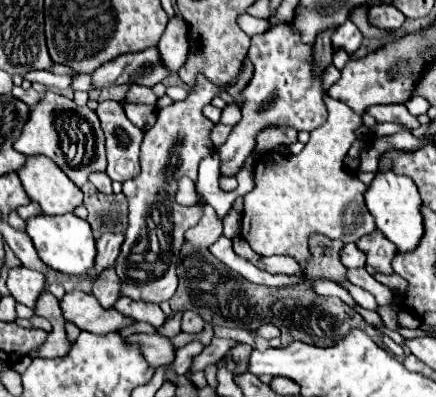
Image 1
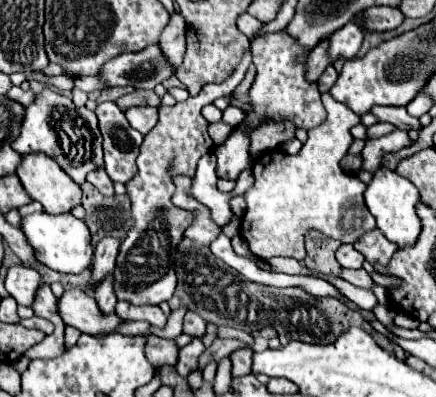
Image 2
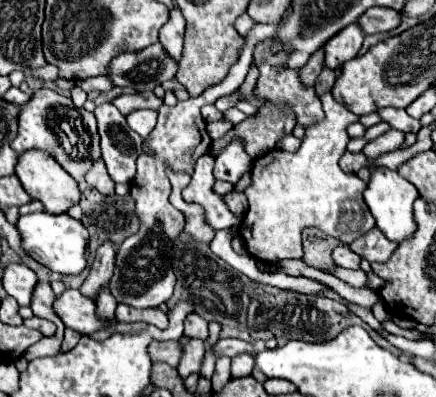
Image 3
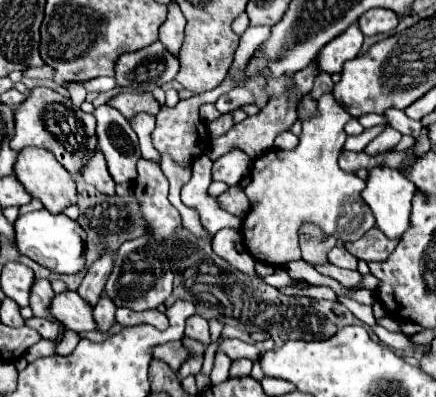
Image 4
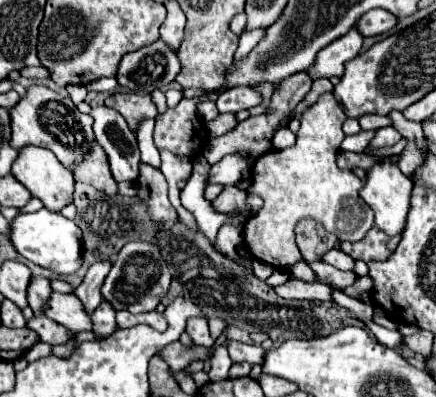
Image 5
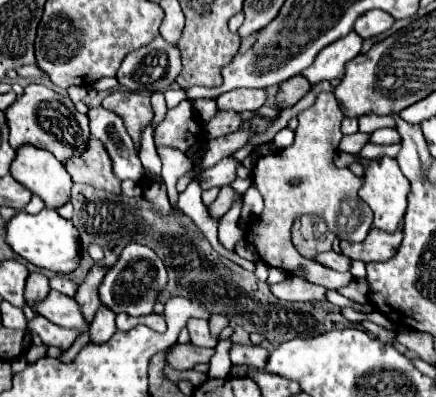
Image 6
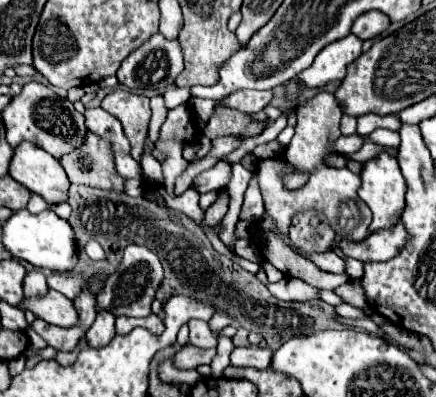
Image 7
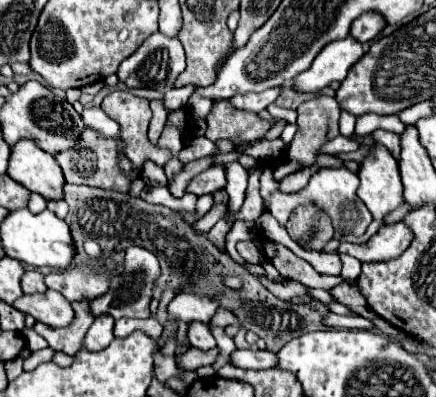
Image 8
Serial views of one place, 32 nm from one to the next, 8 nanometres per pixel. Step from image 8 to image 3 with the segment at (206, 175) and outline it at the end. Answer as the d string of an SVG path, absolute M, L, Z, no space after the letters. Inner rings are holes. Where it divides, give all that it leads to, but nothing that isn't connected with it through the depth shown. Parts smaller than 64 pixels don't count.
M240 138L230 140L226 148L222 148L216 156L216 166L214 166L214 176L218 180L226 180L236 184L238 178L248 172L252 166L252 158L244 150L244 142Z

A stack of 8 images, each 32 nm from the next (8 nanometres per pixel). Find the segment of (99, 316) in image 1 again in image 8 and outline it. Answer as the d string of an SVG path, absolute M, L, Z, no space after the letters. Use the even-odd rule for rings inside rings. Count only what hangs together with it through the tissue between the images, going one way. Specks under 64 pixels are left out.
M56 290L22 296L22 300L14 304L14 308L24 314L32 314L38 322L44 322L48 326L68 326L74 320L72 304Z

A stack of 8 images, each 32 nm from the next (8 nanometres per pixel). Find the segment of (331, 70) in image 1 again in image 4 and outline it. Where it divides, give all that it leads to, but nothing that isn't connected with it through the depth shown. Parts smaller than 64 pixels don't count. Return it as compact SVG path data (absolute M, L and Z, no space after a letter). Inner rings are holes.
M320 73L314 81L314 86L310 92L310 95L315 100L318 100L320 96L325 93L332 92L334 83L332 81L332 75L328 73Z

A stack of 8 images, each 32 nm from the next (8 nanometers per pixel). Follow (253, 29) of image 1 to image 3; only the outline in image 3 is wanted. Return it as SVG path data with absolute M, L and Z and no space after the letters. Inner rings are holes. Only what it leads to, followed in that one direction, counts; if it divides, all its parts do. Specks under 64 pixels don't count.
M242 14L242 16L238 16L238 20L236 20L236 24L234 24L234 28L244 36L244 34L248 34L252 28L256 26L256 22L248 16L248 14Z

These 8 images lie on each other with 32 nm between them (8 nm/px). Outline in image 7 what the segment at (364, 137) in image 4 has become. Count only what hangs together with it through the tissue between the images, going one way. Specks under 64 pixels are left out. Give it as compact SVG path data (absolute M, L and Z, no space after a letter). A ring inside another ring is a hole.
M352 134L352 136L340 136L340 140L334 144L332 152L338 152L338 154L354 154L362 148L364 144L364 136L360 134Z

